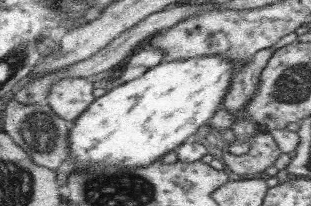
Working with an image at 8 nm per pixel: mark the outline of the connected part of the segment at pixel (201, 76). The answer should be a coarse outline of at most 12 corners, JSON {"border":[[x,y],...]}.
{"border":[[237,60],[162,62],[72,124],[71,173],[150,166],[222,110]]}

